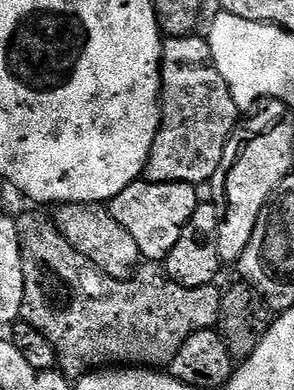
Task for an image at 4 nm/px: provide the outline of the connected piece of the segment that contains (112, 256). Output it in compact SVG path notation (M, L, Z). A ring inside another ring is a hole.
M66 204L55 209L54 223L61 236L66 238L66 242L76 252L76 255L87 260L93 268L97 268L103 276L109 276L111 280L130 280L137 275L139 264L142 264L142 257L138 250L138 242L114 222L114 218L108 213L107 207L98 204Z

